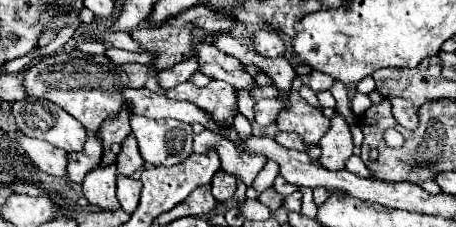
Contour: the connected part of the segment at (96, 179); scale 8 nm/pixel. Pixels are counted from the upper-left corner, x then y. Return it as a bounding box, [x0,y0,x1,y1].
[83,164,121,210]

